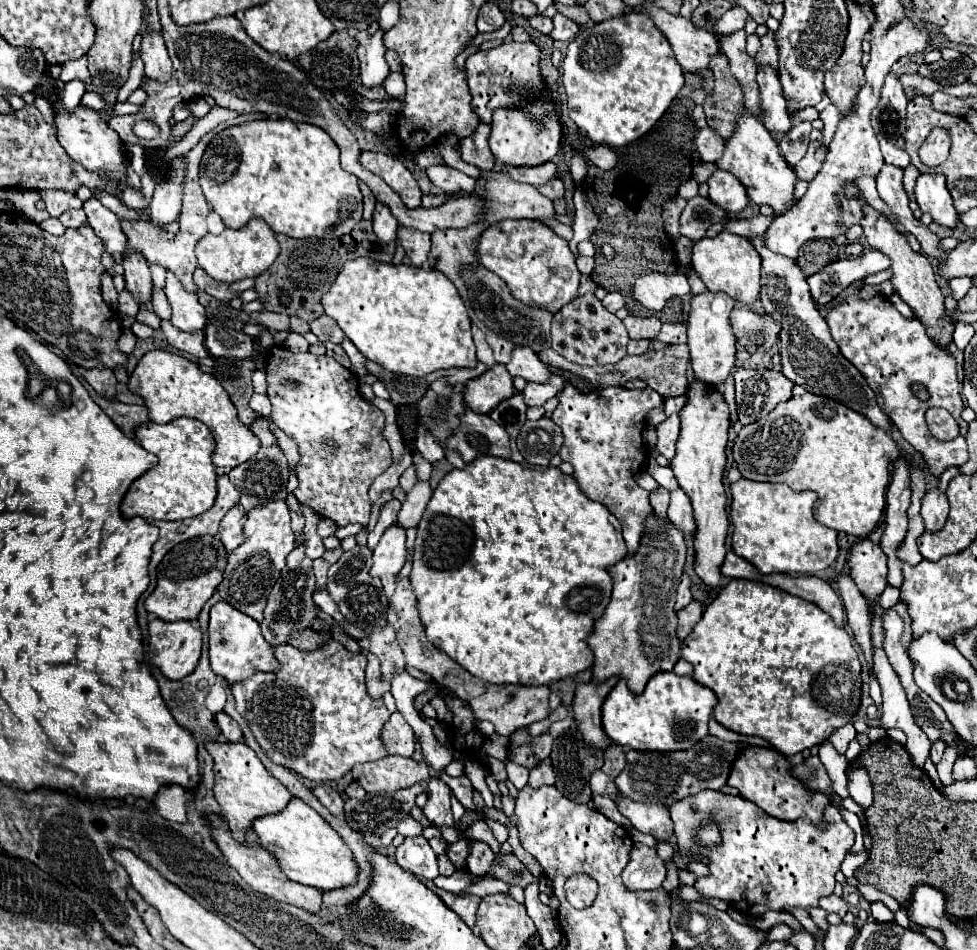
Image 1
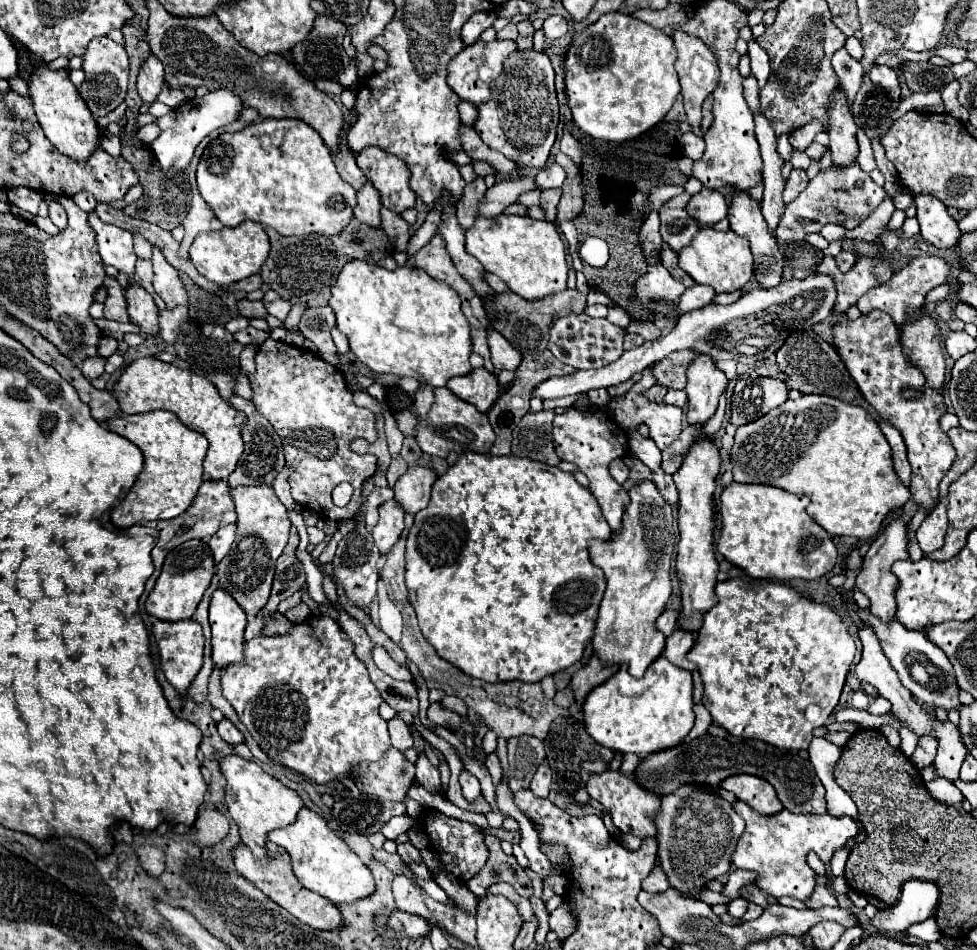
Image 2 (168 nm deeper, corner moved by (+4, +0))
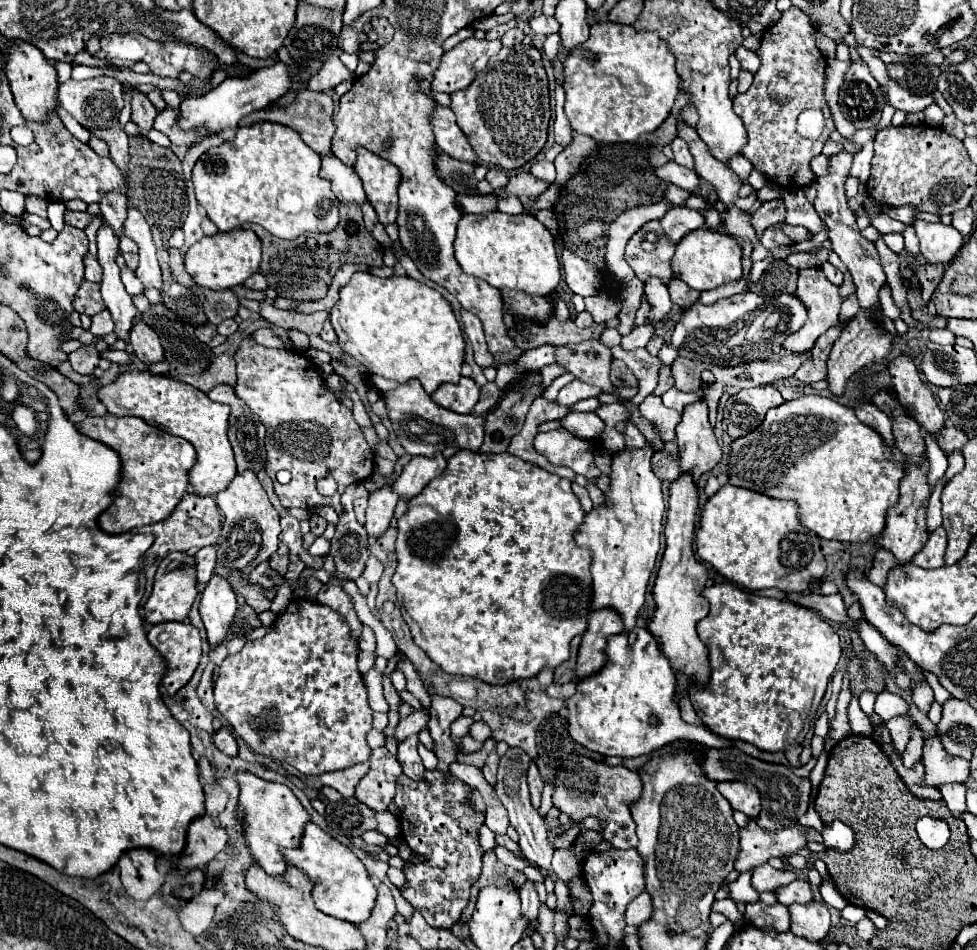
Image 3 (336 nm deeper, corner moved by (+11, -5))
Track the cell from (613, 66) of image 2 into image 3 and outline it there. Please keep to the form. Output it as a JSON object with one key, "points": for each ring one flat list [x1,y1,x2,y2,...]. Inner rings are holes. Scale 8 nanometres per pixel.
{"points":[[598,21,590,27,590,37,576,45,564,59,564,89,566,89,566,117,576,133,588,135,598,143,634,143,642,135,658,129,670,115,670,109,680,91,680,77,674,69,674,57,668,47,650,31,636,31,634,27]]}

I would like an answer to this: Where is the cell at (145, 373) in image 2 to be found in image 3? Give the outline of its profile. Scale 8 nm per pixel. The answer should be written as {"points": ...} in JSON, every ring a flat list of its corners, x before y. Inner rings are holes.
{"points":[[126,371,114,383,102,387,98,391,98,399,106,405,108,413,116,417,140,417,156,427,162,427,170,435,178,435,190,441,198,453,198,459,188,477,198,495,216,495,218,491,224,491,224,487,234,479,236,461,226,435,230,409,210,401,204,391,168,375,154,375,150,371]]}

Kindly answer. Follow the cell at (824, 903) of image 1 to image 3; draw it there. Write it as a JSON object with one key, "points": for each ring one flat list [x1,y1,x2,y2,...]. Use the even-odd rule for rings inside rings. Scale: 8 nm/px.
{"points":[[802,879,792,881,792,883,788,883,786,887,780,887,780,889,776,891,776,895,778,895,778,901,780,901,782,905,786,905,786,907,790,907,790,905,794,905,794,903,808,905,808,903,814,901,810,883,808,883,808,881,802,881]]}

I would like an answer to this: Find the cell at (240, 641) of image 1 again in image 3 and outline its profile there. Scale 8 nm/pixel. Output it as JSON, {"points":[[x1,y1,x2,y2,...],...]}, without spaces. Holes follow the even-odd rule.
{"points":[[214,575,200,599,200,617,204,621,210,647,218,647,226,641,228,629,236,613,236,595,228,581]]}

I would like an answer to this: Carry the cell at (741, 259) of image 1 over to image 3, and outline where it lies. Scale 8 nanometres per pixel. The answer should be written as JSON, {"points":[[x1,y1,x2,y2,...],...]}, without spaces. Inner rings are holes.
{"points":[[706,227,688,233,676,247,676,255,672,259,672,271,674,277,682,279,696,291,708,291,716,289,720,285,732,283,742,279,742,249,738,241,732,235,710,231]]}

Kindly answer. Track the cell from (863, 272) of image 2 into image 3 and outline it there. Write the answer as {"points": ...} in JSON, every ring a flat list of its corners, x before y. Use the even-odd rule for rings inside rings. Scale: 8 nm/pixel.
{"points":[[808,267,808,269,800,271,796,295,804,301,804,305,808,305,808,321,806,321,806,325,800,331,792,333,784,341,784,349,788,349,788,351,808,351,808,349,814,347,814,341,822,333,826,333,834,325,838,325,838,315,840,315,840,305,842,305,840,287,834,285,834,283,830,283,820,267]]}

